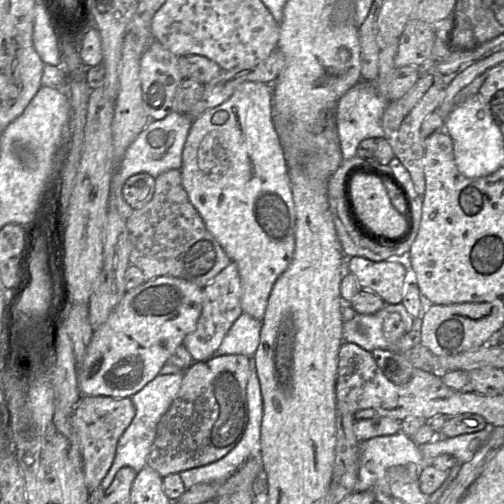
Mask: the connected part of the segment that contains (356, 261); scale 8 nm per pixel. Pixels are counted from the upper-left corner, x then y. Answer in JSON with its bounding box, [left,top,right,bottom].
[346,257,409,304]

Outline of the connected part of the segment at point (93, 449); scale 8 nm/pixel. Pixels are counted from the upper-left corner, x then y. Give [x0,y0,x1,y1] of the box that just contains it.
[71,396,136,492]

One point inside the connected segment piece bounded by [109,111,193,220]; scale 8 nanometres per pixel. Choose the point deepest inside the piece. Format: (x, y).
(158, 148)

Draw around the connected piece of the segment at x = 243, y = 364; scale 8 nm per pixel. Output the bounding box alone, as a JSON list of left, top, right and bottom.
[147,355,250,478]

